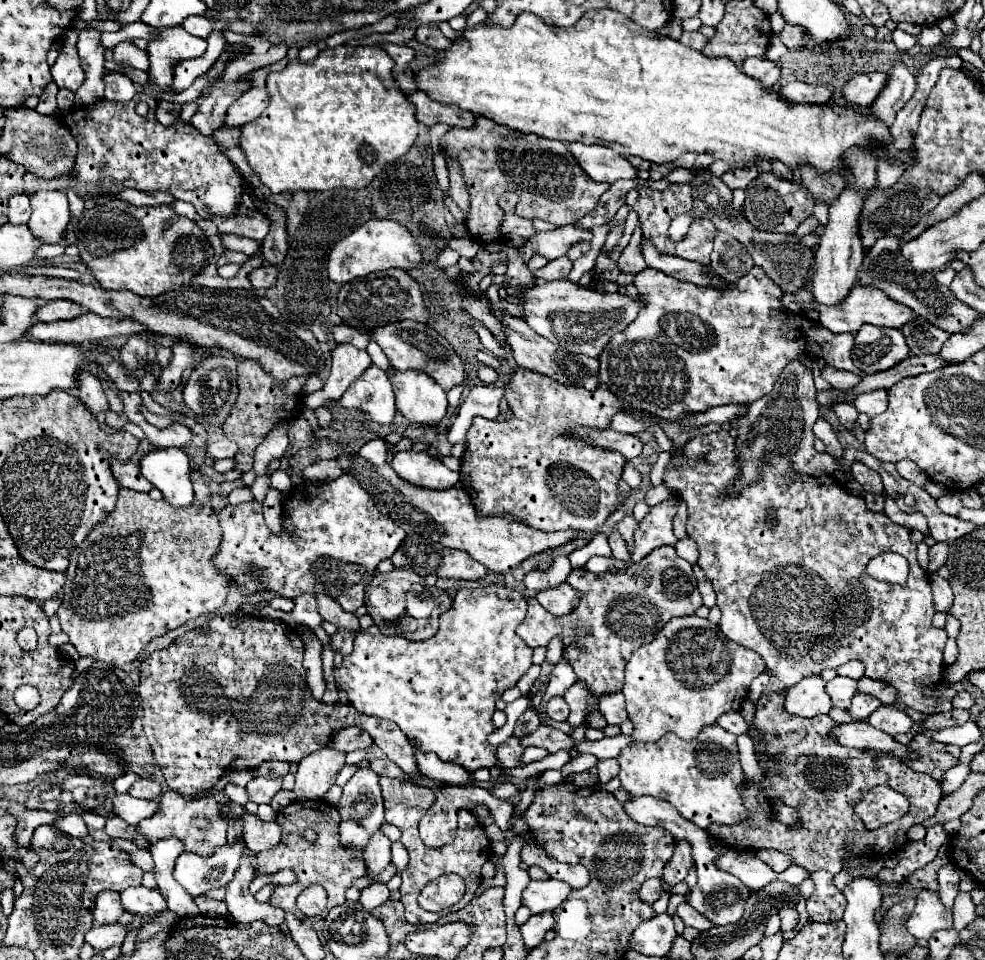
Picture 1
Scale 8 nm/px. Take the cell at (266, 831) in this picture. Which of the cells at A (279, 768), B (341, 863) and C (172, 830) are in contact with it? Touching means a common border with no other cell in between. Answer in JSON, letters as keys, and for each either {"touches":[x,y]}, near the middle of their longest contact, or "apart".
{"A":"apart","B":{"touches":[278,840]},"C":{"touches":[221,815]}}

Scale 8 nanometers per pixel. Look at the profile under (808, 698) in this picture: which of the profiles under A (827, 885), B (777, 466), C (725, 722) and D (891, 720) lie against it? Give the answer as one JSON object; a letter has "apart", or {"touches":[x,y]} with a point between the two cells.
{"A":{"touches":[799,715]},"B":{"touches":[802,679]},"C":"apart","D":"apart"}

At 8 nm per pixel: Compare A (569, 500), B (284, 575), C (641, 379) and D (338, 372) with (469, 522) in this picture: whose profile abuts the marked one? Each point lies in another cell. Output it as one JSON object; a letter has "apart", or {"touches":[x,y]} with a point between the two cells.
{"A":{"touches":[530,525]},"B":{"touches":[376,503]},"C":"apart","D":"apart"}

